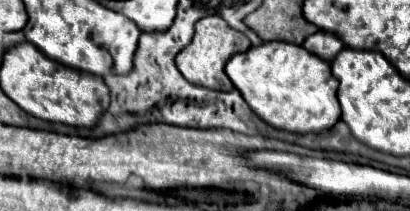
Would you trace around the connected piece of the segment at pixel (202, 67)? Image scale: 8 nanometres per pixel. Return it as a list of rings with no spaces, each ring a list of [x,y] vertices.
[[[206,16],[196,22],[196,32],[192,42],[176,56],[176,68],[188,82],[196,86],[204,86],[212,90],[232,90],[234,86],[230,78],[224,74],[224,64],[228,62],[228,58],[246,52],[248,48],[250,48],[250,40],[242,32],[230,28],[226,20],[222,20],[220,16]]]

